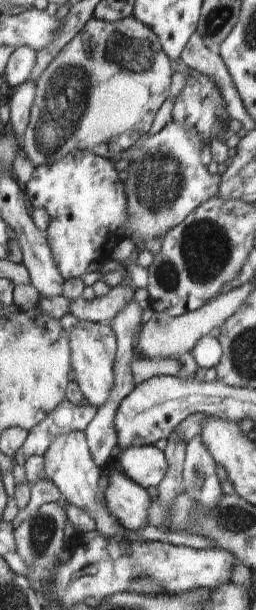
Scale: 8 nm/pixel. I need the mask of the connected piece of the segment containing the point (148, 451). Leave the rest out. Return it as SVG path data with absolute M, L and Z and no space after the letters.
M153 444L134 447L128 445L125 450L117 450L118 461L126 474L140 487L156 487L164 479L167 459L164 452Z

